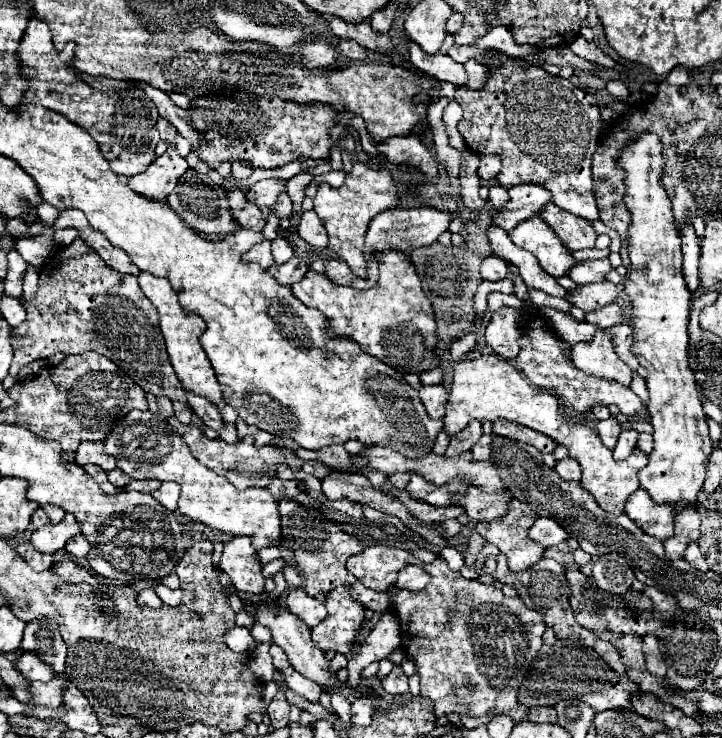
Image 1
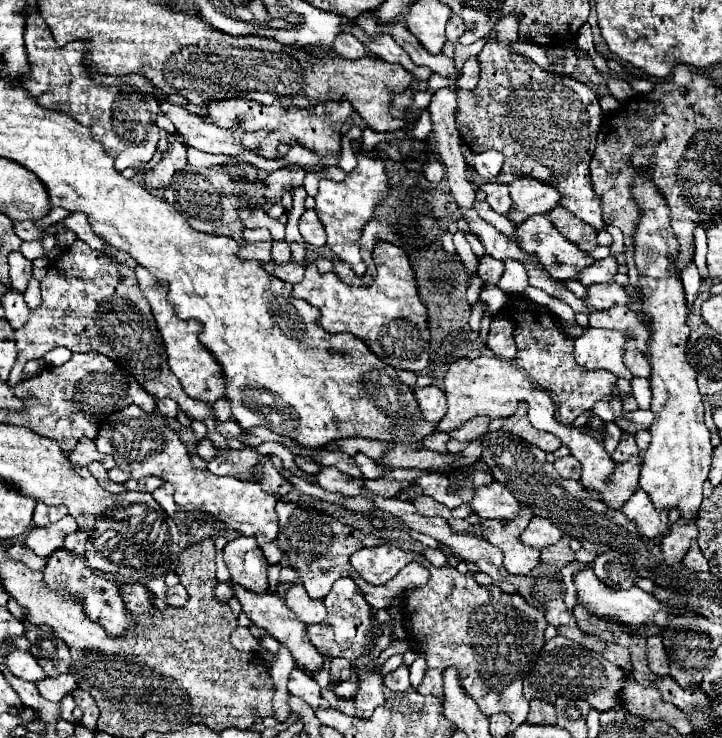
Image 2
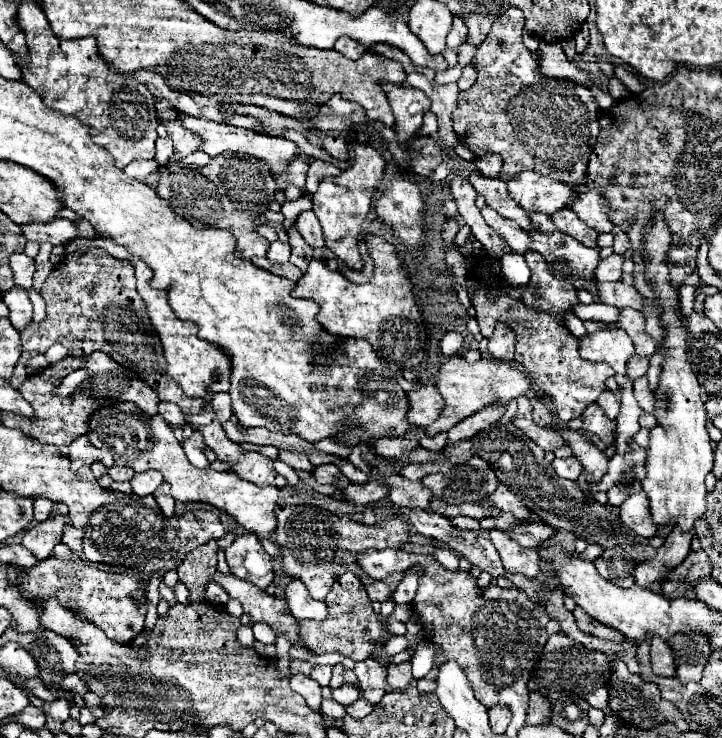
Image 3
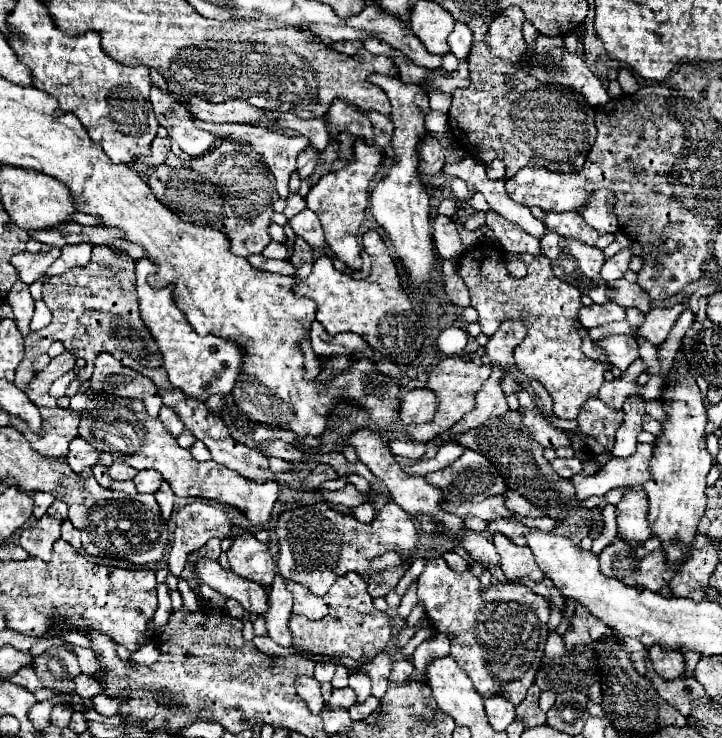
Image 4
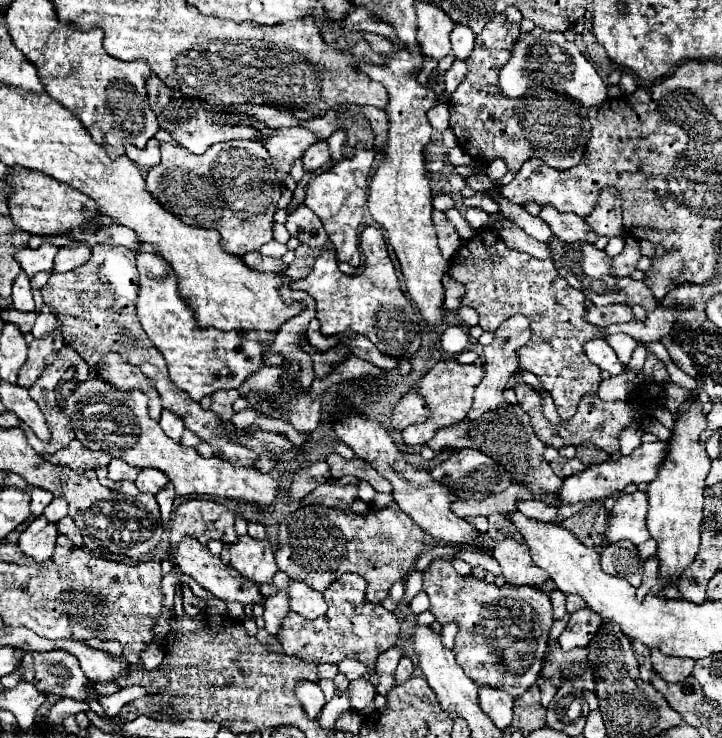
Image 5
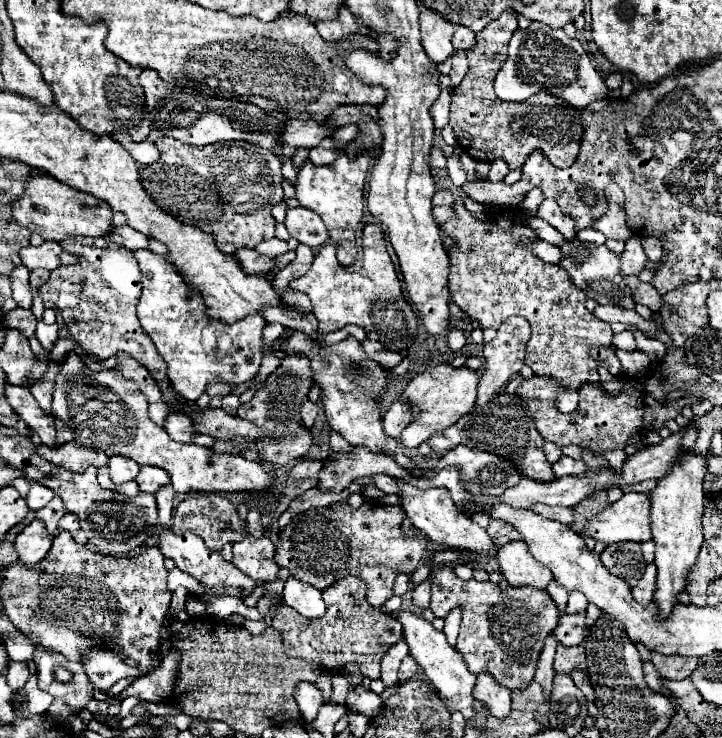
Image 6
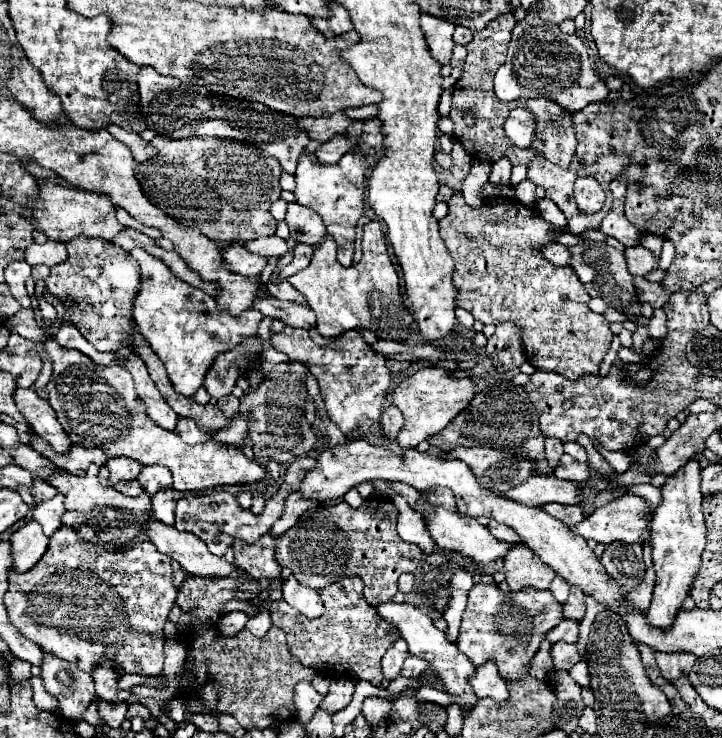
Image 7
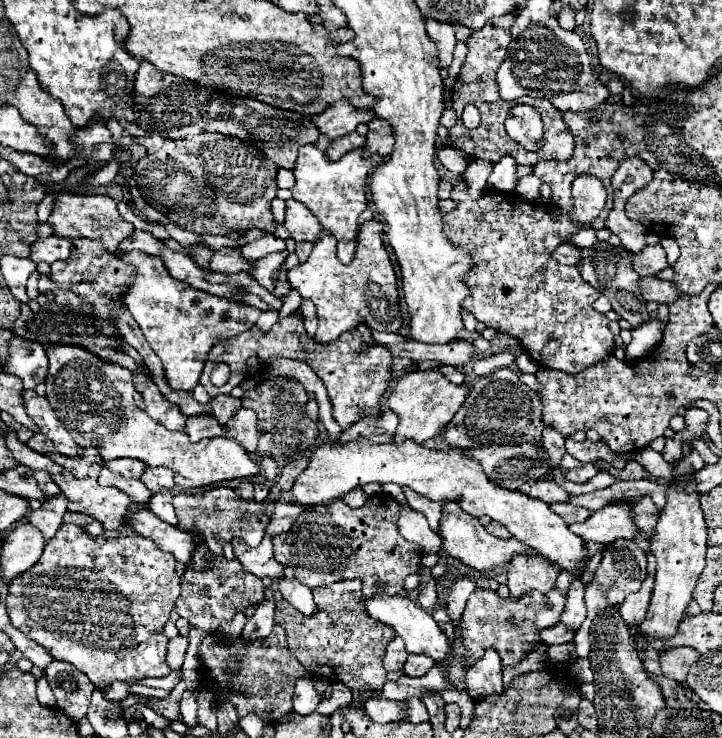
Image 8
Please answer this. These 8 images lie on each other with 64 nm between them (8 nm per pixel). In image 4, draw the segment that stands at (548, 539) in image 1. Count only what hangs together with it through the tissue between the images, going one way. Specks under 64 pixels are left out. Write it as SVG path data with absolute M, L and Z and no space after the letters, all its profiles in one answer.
M498 518L498 520L494 520L494 522L488 524L488 532L490 532L490 534L500 532L515 544L519 546L527 546L526 534L530 532L530 528L522 523L510 521L516 520L510 518Z

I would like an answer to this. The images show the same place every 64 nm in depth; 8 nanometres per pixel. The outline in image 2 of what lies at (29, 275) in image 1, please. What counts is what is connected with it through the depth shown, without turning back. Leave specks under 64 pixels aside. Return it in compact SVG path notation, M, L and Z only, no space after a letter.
M32 276L30 282L28 282L28 288L26 288L26 292L24 292L24 298L26 298L26 302L28 302L28 306L30 306L32 310L40 306L40 284L38 284L38 280L36 280L34 276Z

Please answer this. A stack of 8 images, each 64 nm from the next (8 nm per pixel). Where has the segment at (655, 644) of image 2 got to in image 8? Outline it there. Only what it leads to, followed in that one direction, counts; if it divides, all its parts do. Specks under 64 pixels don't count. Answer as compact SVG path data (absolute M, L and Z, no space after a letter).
M672 648L672 650L660 652L662 674L680 684L686 680L688 670L696 660L698 660L698 654L692 648Z

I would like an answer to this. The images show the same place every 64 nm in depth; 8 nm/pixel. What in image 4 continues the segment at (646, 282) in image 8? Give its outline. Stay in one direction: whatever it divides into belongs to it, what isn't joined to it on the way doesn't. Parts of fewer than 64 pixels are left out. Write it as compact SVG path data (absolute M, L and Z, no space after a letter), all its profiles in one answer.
M624 278L608 284L608 298L622 308L634 306L644 314L650 310L650 296L638 284L630 284Z

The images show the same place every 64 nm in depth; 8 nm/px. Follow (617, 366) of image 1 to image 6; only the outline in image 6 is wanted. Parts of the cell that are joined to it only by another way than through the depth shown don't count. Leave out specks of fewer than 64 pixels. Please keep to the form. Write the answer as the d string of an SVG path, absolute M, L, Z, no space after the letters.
M620 332L620 334L614 334L614 338L612 338L612 346L618 348L618 350L626 350L626 352L636 350L634 334L632 334L632 332Z

